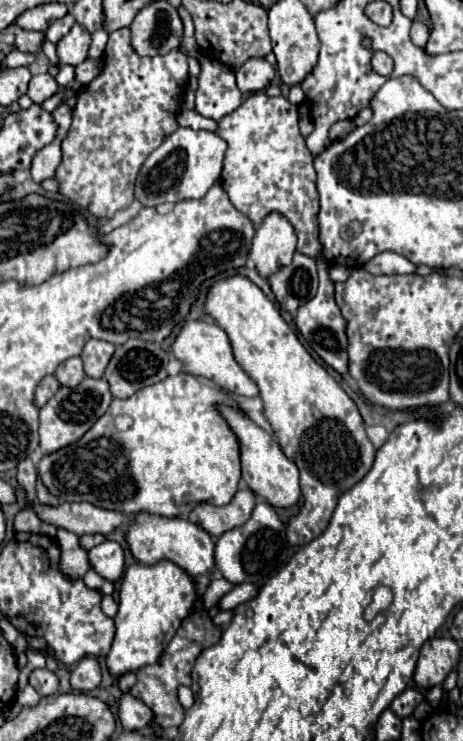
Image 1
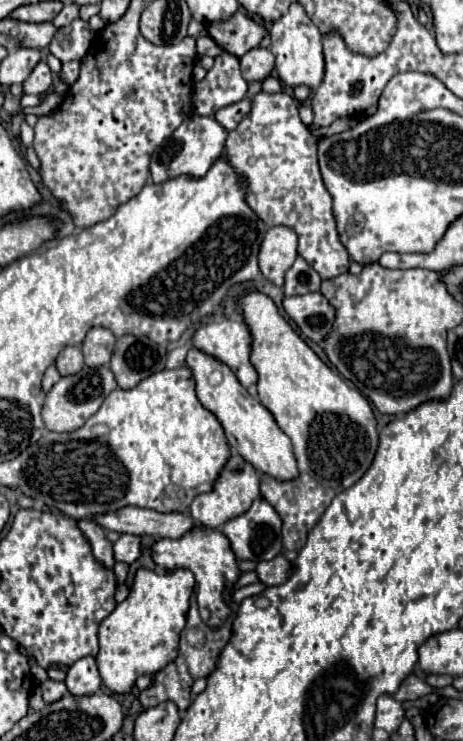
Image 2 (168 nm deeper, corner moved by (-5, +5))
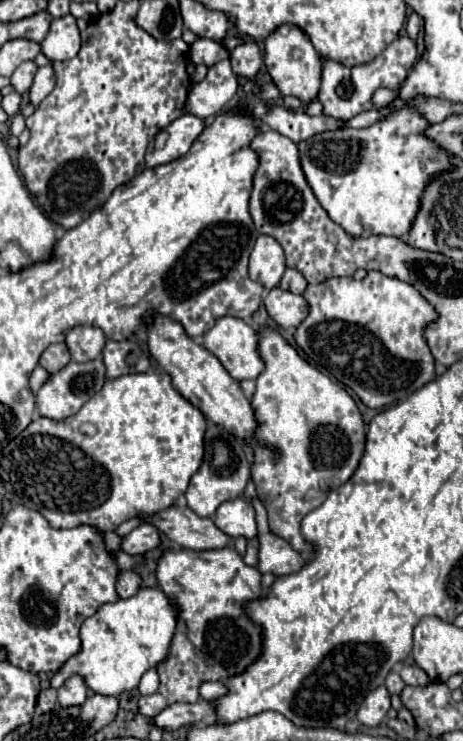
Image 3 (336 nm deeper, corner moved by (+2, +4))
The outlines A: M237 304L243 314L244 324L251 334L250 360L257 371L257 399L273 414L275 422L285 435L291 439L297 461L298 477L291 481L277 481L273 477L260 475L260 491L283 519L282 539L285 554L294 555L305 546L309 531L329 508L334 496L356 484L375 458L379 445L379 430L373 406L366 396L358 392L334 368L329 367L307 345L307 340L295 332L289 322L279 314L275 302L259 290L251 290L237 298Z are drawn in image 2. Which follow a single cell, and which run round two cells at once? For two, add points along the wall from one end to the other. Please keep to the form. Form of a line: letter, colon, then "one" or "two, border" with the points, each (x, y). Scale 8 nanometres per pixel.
A: one

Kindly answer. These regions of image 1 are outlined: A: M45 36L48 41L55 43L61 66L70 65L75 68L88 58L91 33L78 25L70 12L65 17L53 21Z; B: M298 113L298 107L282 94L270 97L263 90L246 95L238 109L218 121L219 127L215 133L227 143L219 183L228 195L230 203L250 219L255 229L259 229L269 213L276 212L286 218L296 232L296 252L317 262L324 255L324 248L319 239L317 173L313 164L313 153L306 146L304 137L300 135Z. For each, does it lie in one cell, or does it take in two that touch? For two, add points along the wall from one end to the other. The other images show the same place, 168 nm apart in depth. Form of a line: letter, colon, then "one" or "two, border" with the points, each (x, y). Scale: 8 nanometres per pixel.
A: two, border (75, 22), (65, 33), (55, 44)
B: one

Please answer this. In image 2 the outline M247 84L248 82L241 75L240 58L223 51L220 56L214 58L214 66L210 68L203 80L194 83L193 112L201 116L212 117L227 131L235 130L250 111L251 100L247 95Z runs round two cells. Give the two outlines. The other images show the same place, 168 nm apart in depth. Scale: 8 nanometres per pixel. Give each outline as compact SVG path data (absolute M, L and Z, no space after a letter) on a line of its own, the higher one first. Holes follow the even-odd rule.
M223 51L220 56L214 58L214 66L210 68L203 80L194 83L194 91L192 91L193 112L201 116L214 116L217 110L248 97L247 84L248 82L241 75L240 58Z
M245 97L243 100L240 100L240 102L230 104L230 106L225 106L225 108L217 110L212 118L217 120L227 131L235 130L243 117L247 116L250 107L251 100L249 97Z

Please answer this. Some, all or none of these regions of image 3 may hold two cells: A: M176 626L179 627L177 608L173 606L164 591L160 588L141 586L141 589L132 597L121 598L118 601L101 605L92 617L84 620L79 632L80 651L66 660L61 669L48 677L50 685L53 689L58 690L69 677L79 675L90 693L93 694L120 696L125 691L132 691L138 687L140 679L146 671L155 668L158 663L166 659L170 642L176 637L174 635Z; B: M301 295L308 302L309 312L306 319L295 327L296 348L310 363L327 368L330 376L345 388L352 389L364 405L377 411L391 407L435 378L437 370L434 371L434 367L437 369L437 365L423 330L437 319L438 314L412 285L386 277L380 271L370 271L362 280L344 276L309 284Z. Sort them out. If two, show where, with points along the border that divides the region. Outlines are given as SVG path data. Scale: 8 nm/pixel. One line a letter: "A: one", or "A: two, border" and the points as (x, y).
A: one
B: one

